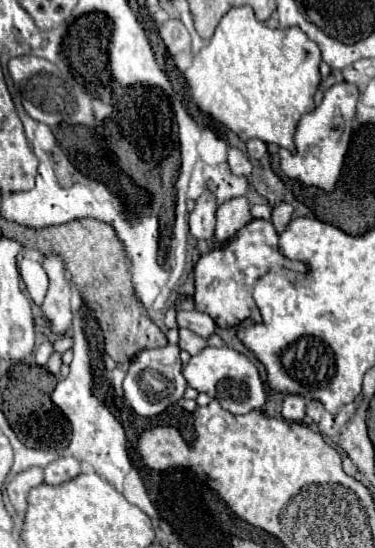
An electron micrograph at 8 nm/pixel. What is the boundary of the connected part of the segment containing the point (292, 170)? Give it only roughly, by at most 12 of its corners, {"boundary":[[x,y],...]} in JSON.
{"boundary":[[338,83],[302,115],[296,153],[278,147],[290,179],[334,189],[358,89]]}

